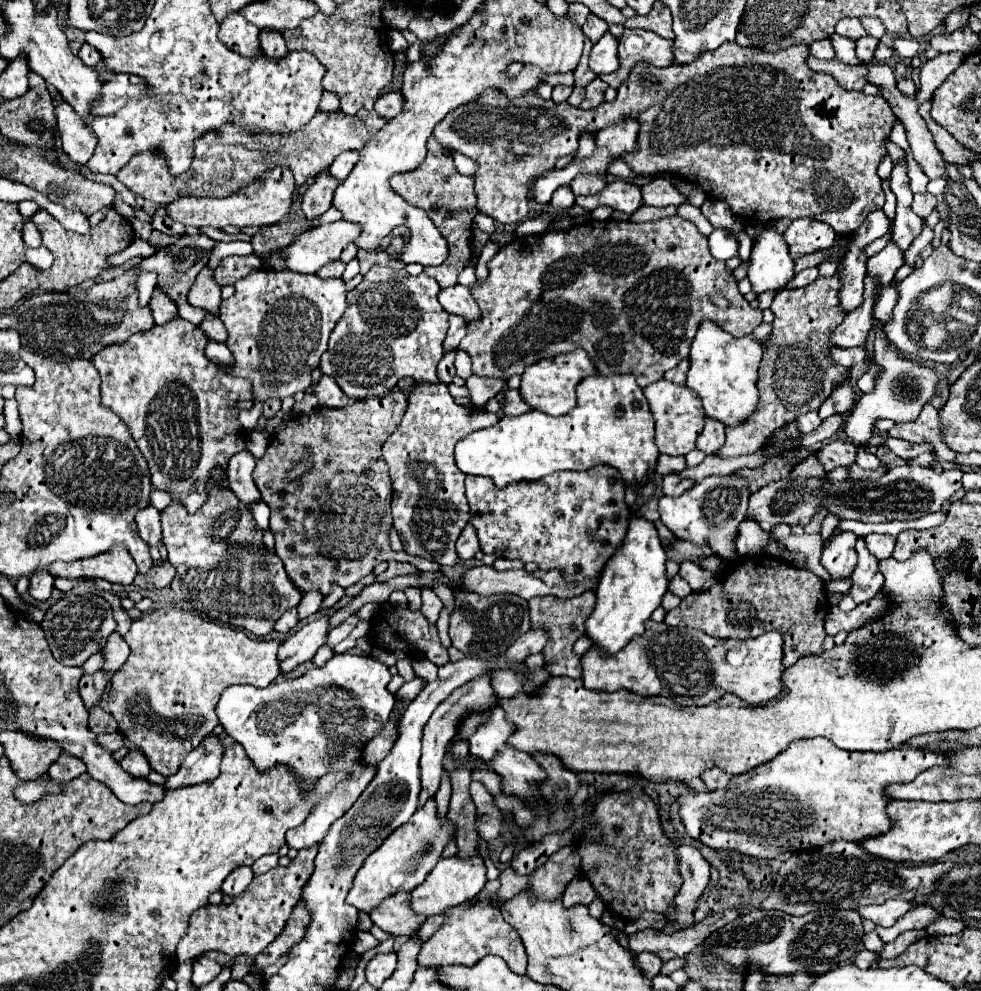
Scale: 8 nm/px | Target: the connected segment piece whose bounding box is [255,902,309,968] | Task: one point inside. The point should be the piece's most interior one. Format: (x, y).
(294, 929)

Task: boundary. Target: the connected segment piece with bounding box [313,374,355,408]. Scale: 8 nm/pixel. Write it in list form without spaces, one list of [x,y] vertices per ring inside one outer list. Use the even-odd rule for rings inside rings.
[[[321,376],[321,380],[313,386],[313,394],[317,396],[319,404],[321,406],[327,406],[327,408],[343,408],[347,404],[353,404],[355,400],[345,396],[343,390],[337,386],[337,382],[329,376]]]

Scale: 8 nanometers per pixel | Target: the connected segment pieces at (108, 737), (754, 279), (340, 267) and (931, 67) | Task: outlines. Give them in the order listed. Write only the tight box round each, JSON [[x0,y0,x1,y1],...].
[[97,732,123,752],[749,228,793,292],[317,260,345,278],[915,52,965,106]]

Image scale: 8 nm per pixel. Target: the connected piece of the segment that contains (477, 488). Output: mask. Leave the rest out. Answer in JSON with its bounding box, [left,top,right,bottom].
[465,466,629,584]

